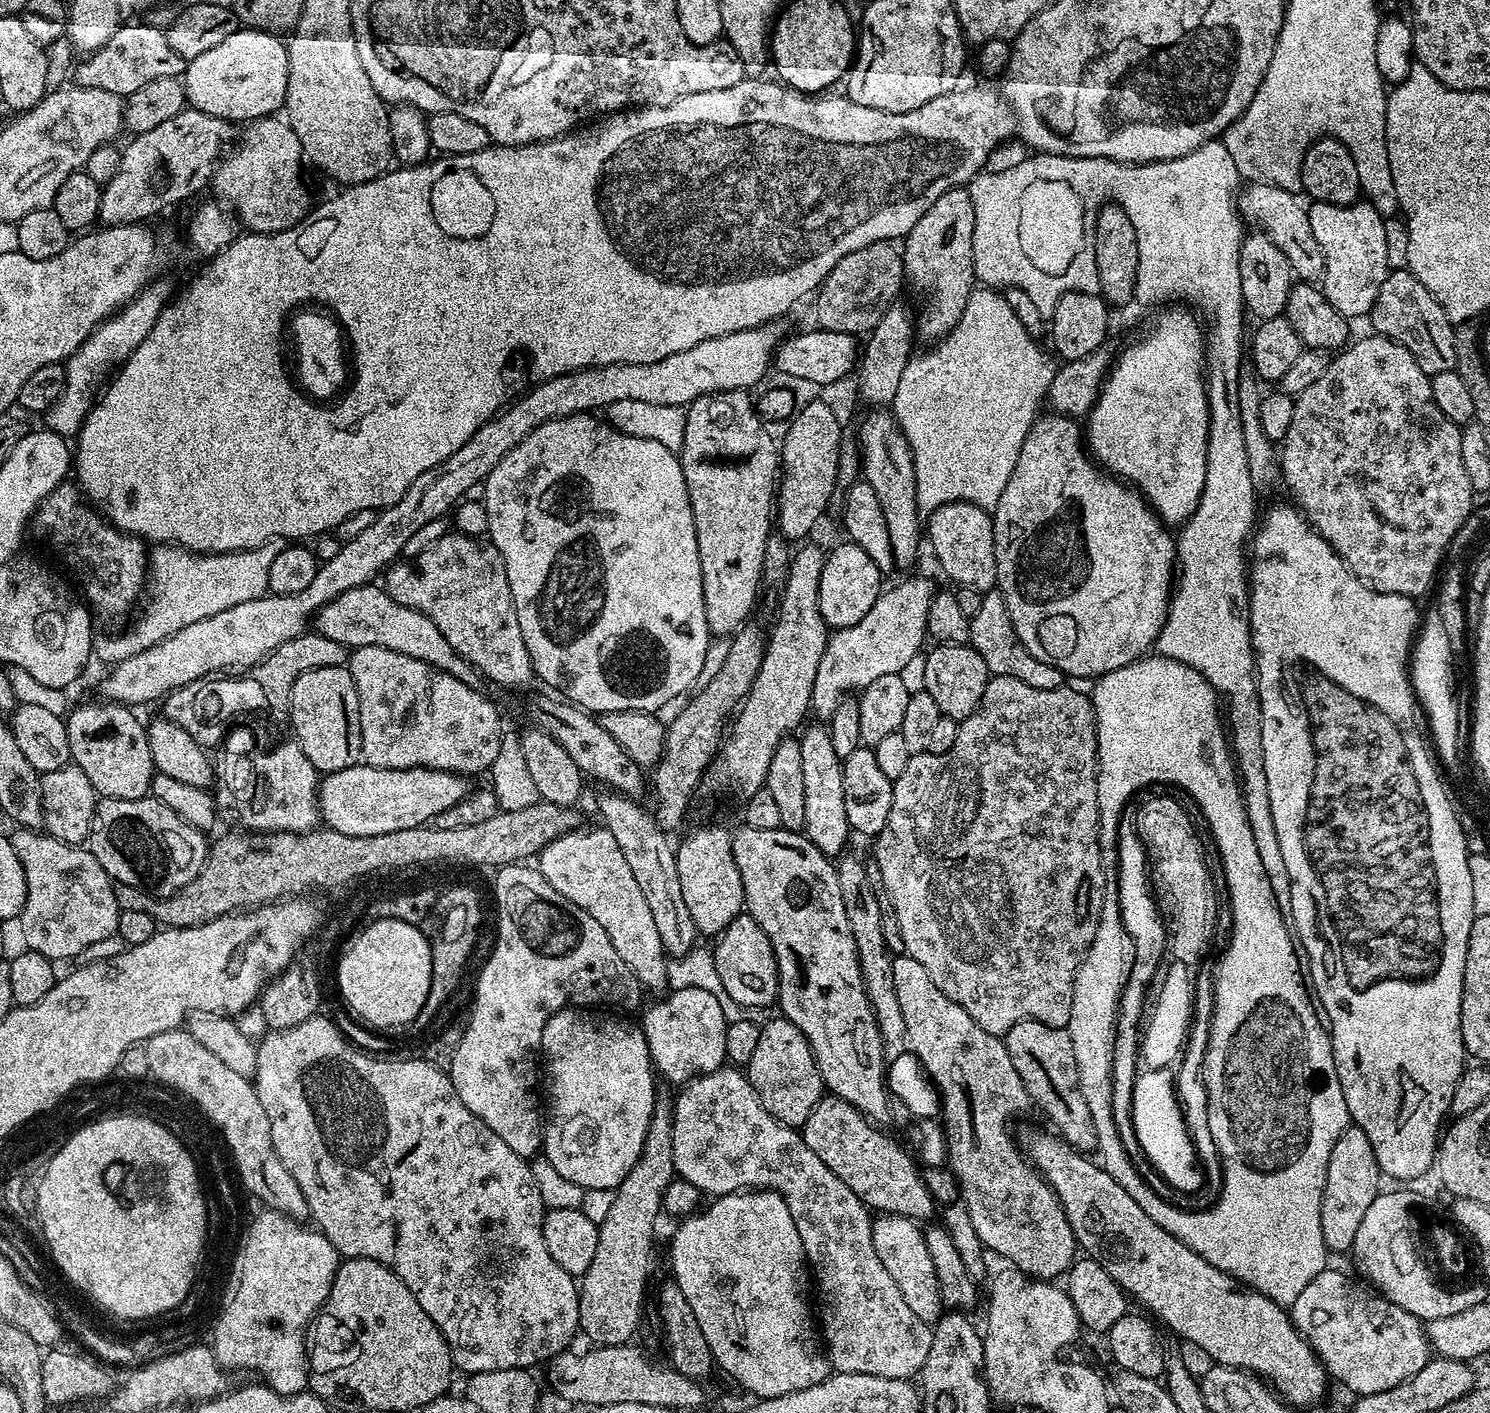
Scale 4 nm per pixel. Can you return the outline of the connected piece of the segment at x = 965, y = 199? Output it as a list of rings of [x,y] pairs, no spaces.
[[[967,187],[951,188],[938,198],[918,222],[909,230],[902,240],[904,257],[904,275],[909,285],[913,284],[927,303],[920,312],[920,320],[915,321],[919,339],[939,342],[958,326],[962,314],[966,310],[966,302],[970,302],[970,294],[977,287],[976,271],[974,270],[974,202],[970,198]]]

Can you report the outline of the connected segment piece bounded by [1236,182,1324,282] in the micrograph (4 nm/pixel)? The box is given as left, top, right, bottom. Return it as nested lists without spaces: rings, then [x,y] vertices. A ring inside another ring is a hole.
[[[1248,182],[1239,189],[1236,198],[1238,215],[1245,225],[1255,226],[1264,232],[1286,254],[1295,279],[1300,282],[1320,282],[1324,278],[1324,255],[1318,246],[1318,238],[1314,238],[1314,230],[1310,230],[1310,218],[1307,207],[1296,201],[1293,193],[1282,190],[1273,184]]]

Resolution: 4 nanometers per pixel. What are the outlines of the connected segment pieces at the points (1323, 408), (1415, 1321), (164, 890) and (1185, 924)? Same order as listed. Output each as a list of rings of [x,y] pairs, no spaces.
[[[1367,335],[1361,340],[1353,339],[1343,350],[1337,351],[1329,359],[1326,374],[1322,374],[1318,382],[1306,386],[1306,390],[1302,390],[1299,396],[1295,397],[1294,418],[1290,421],[1290,430],[1286,430],[1282,441],[1284,452],[1282,448],[1279,453],[1282,484],[1288,487],[1289,494],[1296,499],[1295,507],[1299,509],[1304,519],[1312,525],[1319,536],[1330,542],[1333,552],[1344,559],[1344,565],[1359,580],[1364,581],[1375,592],[1420,598],[1428,587],[1433,587],[1438,569],[1449,551],[1448,543],[1452,544],[1455,541],[1459,528],[1474,509],[1472,503],[1474,493],[1470,486],[1470,478],[1466,478],[1466,466],[1462,466],[1462,438],[1460,437],[1462,428],[1461,425],[1450,422],[1450,418],[1446,418],[1446,414],[1438,410],[1438,402],[1434,402],[1431,379],[1424,373],[1422,366],[1414,362],[1414,354],[1410,354],[1406,346],[1385,336]]]
[[[1325,1270],[1290,1306],[1292,1323],[1324,1365],[1325,1372],[1329,1377],[1337,1376],[1356,1396],[1390,1390],[1418,1374],[1430,1359],[1428,1333],[1422,1321],[1402,1306],[1369,1291],[1340,1272]]]
[[[104,798],[97,803],[86,847],[116,884],[134,886],[163,898],[182,890],[202,870],[210,847],[209,837],[204,836],[207,835],[201,829],[187,824],[158,799]]]
[[[1160,790],[1157,796],[1142,801],[1135,814],[1136,829],[1148,852],[1152,890],[1168,933],[1167,951],[1172,960],[1199,965],[1208,948],[1213,947],[1222,883],[1202,813],[1187,795]]]

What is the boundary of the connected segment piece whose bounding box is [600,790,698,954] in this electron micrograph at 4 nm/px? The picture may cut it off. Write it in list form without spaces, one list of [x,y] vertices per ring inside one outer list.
[[[615,790],[605,791],[605,796],[600,800],[600,816],[603,827],[608,829],[610,834],[614,834],[614,842],[622,846],[622,855],[626,857],[626,863],[634,873],[643,896],[646,898],[646,906],[650,906],[650,915],[654,918],[654,926],[658,930],[658,938],[662,938],[662,946],[665,953],[683,954],[697,947],[698,933],[694,926],[694,918],[690,918],[690,909],[686,907],[686,902],[682,898],[682,882],[678,878],[678,862],[676,861],[676,848],[668,841],[669,833],[661,828],[656,821],[655,815],[648,812],[633,797],[623,795]]]

